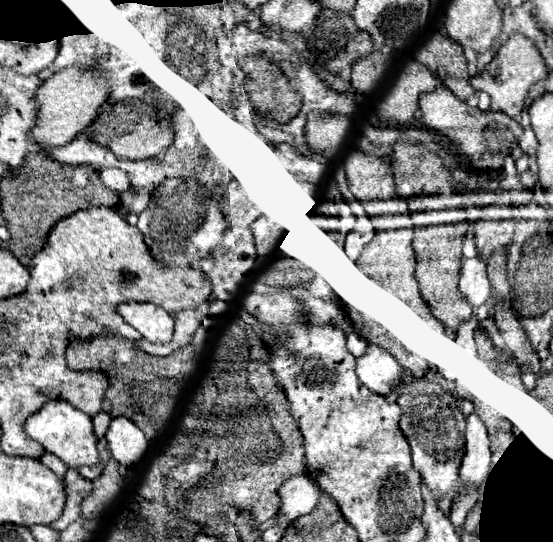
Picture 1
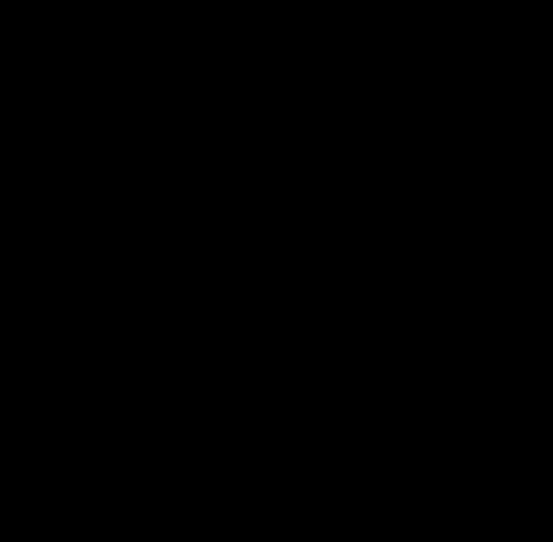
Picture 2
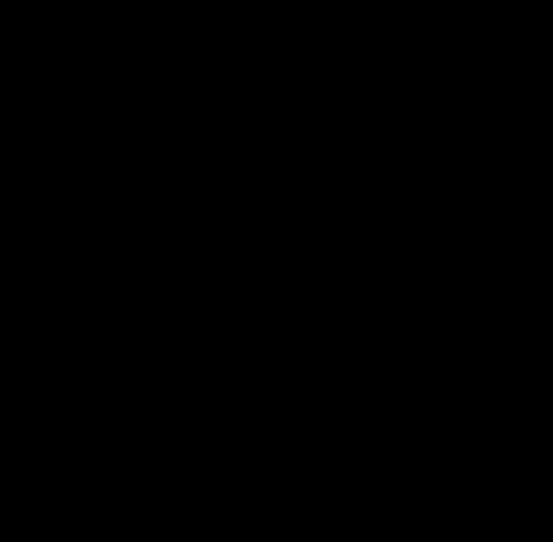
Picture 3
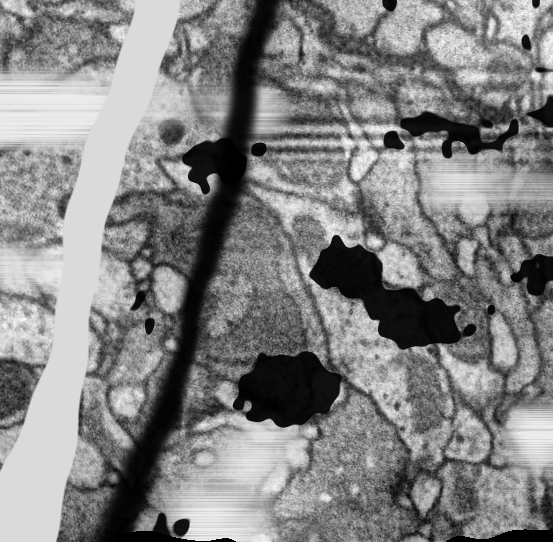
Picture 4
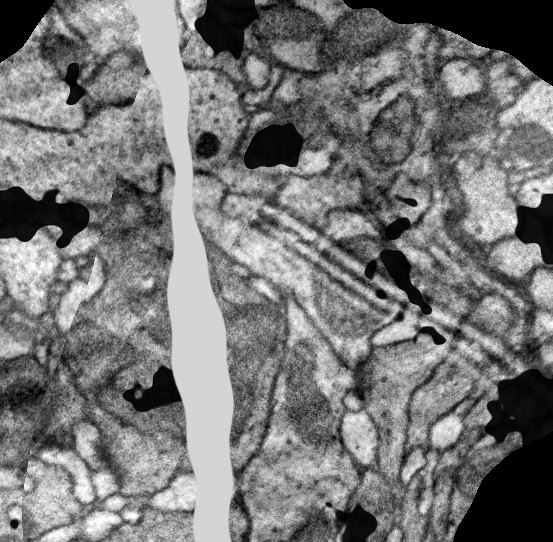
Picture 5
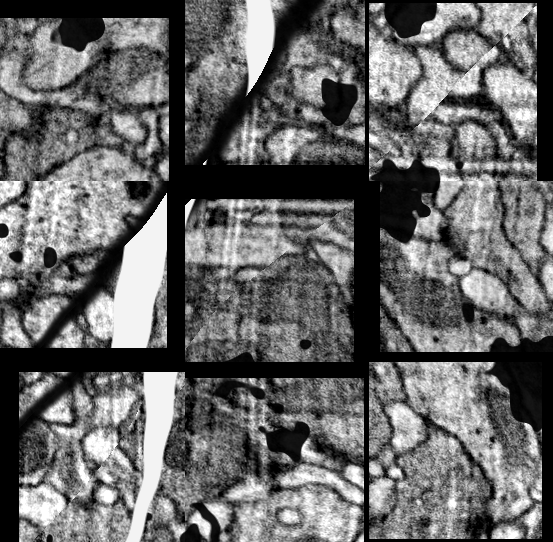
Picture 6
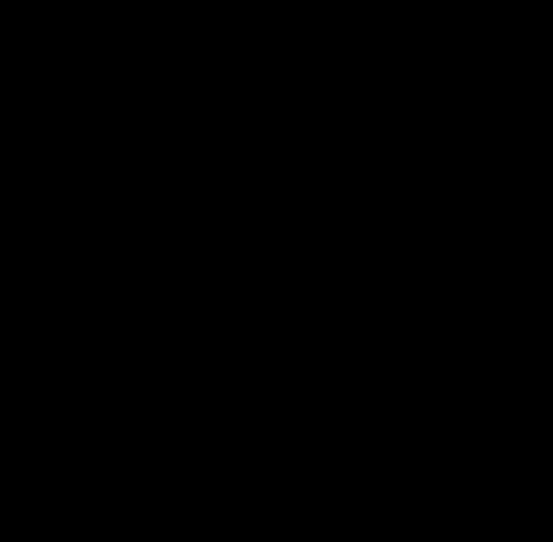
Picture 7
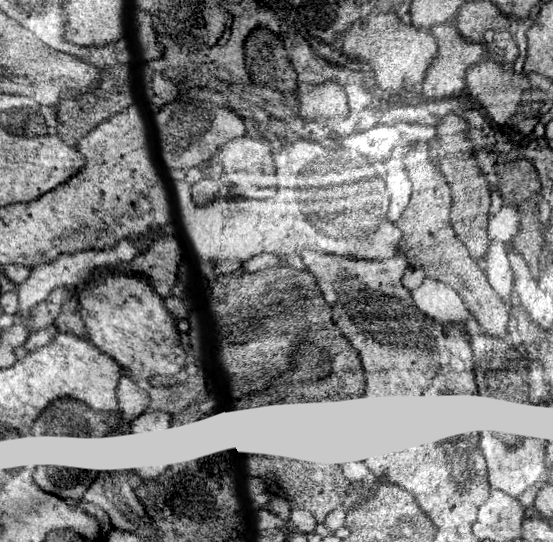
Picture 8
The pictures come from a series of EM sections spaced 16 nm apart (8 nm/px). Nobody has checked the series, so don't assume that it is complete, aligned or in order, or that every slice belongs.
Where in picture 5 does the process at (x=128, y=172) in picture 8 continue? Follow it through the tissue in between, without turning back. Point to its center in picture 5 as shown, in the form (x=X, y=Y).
(x=150, y=120)

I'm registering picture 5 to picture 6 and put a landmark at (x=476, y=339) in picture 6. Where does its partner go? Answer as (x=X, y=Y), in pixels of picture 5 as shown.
(x=323, y=463)

